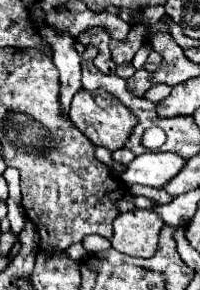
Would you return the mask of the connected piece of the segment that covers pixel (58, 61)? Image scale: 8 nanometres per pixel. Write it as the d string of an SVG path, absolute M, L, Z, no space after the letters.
M43 27L41 37L53 49L53 63L61 73L61 107L67 113L73 95L81 89L81 55L75 51L71 35L55 35L51 27Z

